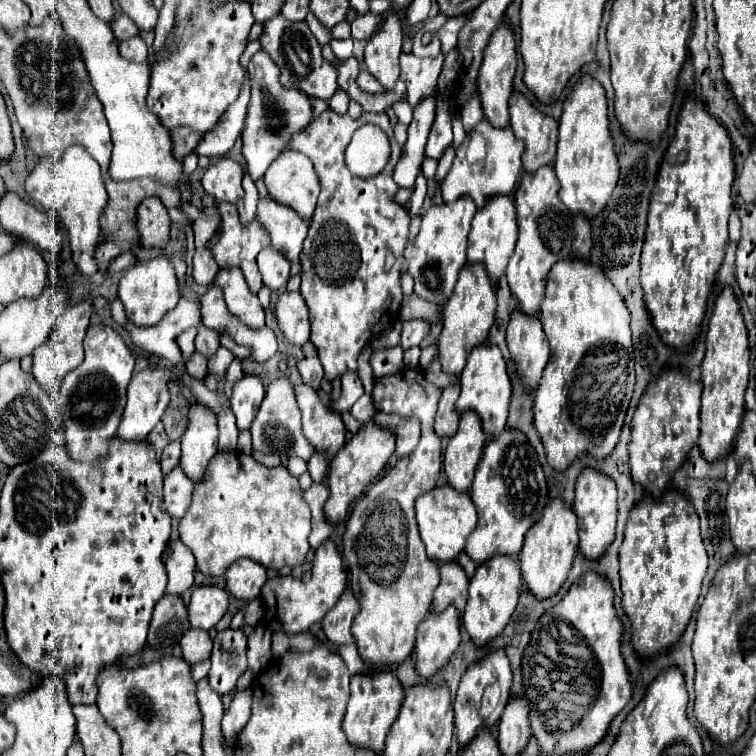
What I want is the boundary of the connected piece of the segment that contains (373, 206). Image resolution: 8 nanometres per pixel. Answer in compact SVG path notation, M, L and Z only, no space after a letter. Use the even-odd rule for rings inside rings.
M324 111L314 119L308 131L292 139L292 149L304 153L312 163L320 181L320 197L302 247L302 287L310 311L310 341L318 349L324 367L324 379L334 381L346 371L356 371L356 357L362 347L398 319L402 303L400 275L406 267L404 251L410 243L410 215L396 203L398 185L392 179L394 167L402 155L402 147L394 141L392 125L386 113L364 113L360 119ZM366 125L378 125L386 131L392 147L390 163L374 179L352 177L344 167L344 151L352 133ZM368 255L368 283L364 277Z

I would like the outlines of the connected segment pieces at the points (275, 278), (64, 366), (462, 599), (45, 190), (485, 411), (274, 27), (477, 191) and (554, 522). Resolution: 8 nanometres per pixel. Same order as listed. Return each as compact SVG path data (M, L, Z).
M270 247L262 249L258 253L258 267L260 267L262 281L270 291L278 291L286 287L286 281L290 277L290 261L282 259L278 251Z
M88 301L82 303L74 303L70 305L58 319L56 327L52 329L50 337L46 339L46 343L34 351L34 365L32 365L32 373L36 377L36 381L44 387L44 389L56 389L58 383L62 381L62 377L74 369L78 369L82 365L84 359L84 349L82 349L82 341L86 335L86 329L90 325L90 315L92 315L92 305Z
M458 561L454 563L440 563L440 585L434 589L434 611L444 611L450 603L456 605L456 609L462 613L468 599L468 577L458 567Z
M74 145L62 153L62 159L58 163L50 159L40 159L26 179L26 193L34 201L42 203L44 209L52 211L58 217L58 223L62 223L62 229L66 231L72 247L72 261L76 269L86 277L94 275L96 265L92 253L98 243L98 233L100 233L108 195L104 191L100 167L92 159L92 155L84 147Z
M478 345L468 357L468 363L460 375L462 393L456 401L456 409L462 413L466 409L472 409L482 419L482 427L488 437L500 435L500 431L506 427L508 411L510 411L510 399L512 399L512 379L508 375L508 365L502 357L502 351L498 345Z
M282 15L270 19L264 23L264 35L260 37L262 51L266 51L280 67L282 71L282 85L290 89L298 89L306 95L318 97L318 99L330 99L338 89L338 73L322 59L322 47L316 41L316 37L310 33L308 25L304 21L292 23L284 19Z
M482 119L476 127L474 127L484 139L486 139L486 157L478 163L468 163L466 161L466 151L464 151L464 145L460 145L456 149L456 159L442 183L442 197L444 197L444 203L452 203L456 201L458 197L462 195L470 195L474 199L474 203L478 207L484 205L484 201L490 197L490 195L496 195L496 193L502 193L502 195L508 195L518 177L520 177L520 171L522 171L522 151L524 151L524 145L520 141L514 139L512 135L512 129L510 127L494 127L488 123L488 119Z
M552 499L546 505L542 519L538 519L538 523L534 523L534 527L530 527L530 531L526 533L526 541L524 541L524 547L518 559L520 559L522 579L528 591L532 591L538 599L556 595L562 583L566 581L566 575L578 551L578 529L576 527L578 525L576 525L574 511L562 499Z

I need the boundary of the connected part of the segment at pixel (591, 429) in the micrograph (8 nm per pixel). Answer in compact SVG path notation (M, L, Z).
M572 257L556 263L554 271L550 271L540 317L550 345L550 359L534 395L534 425L542 437L550 467L564 471L578 453L590 453L596 459L604 459L618 443L624 415L634 391L630 311L618 291L614 291L610 279L602 275L602 267L594 267L594 263Z

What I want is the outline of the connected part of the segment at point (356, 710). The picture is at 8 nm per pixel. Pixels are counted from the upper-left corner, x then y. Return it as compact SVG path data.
M380 669L370 675L366 673L354 675L350 689L352 689L352 695L350 695L346 717L344 717L344 731L348 735L348 741L356 747L366 747L376 753L382 753L388 729L392 727L400 711L400 705L404 699L404 687L400 685L394 673L390 673L388 669Z

